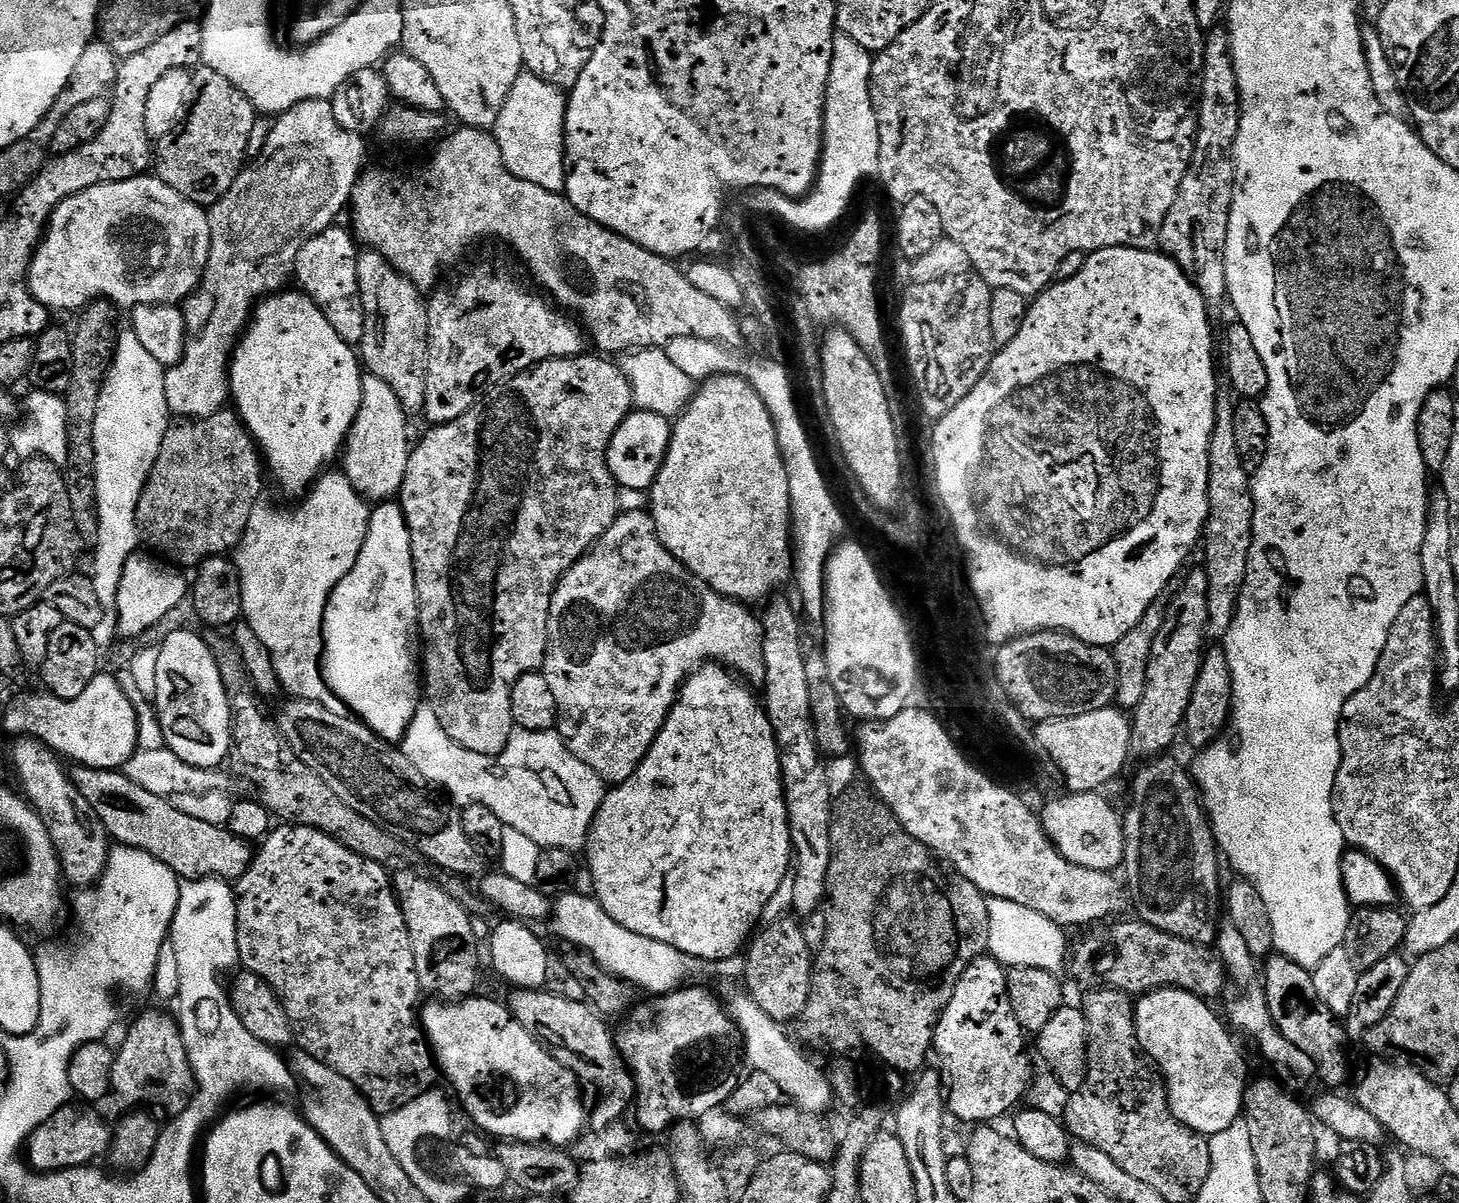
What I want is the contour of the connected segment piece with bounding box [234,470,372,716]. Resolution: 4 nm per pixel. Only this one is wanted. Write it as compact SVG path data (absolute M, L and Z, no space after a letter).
M325 471L308 489L293 512L288 508L267 508L264 502L257 504L250 514L250 522L246 522L244 536L234 549L234 563L240 576L243 619L254 630L254 634L262 638L262 646L270 650L281 689L289 692L289 697L309 700L342 716L345 715L346 706L328 689L322 671L324 611L334 586L338 586L338 582L342 582L342 578L354 570L354 562L358 562L362 542L366 542L372 508L343 471L331 471Z

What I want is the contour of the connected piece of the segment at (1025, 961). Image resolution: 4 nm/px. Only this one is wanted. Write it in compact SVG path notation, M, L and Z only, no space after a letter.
M989 899L988 917L990 918L990 938L988 952L1005 969L1018 966L1034 966L1038 970L1046 970L1057 974L1065 971L1066 961L1070 956L1070 940L1067 940L1065 929L1050 918L1038 914L1038 910L1030 910L1026 906L1018 906L1018 902Z

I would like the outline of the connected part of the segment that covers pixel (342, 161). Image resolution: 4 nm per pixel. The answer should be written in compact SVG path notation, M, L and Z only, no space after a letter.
M331 100L298 102L298 106L275 117L260 156L243 169L229 192L210 208L210 258L206 262L204 279L182 305L184 353L181 360L164 374L166 406L173 417L201 420L225 411L230 400L232 354L251 321L256 305L289 287L288 279L293 279L302 246L333 227L339 221L336 219L340 211L349 207L354 186L366 168L364 140L361 133L342 130L342 126L338 126Z

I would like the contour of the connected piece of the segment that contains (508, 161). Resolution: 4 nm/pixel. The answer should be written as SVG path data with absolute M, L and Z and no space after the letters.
M508 100L498 114L494 129L505 166L518 178L543 186L545 190L564 191L564 115L538 114L538 104L512 104Z

